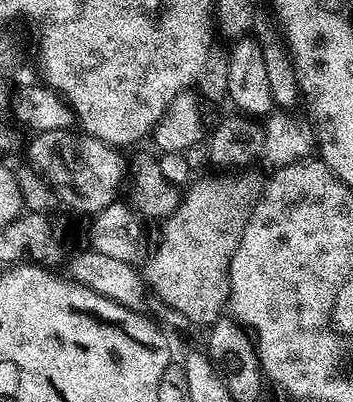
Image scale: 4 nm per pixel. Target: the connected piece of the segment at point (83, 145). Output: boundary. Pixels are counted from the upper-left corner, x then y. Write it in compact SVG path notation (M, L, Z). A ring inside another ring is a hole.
M58 130L37 133L26 150L27 165L37 175L44 179L45 183L53 189L57 201L66 204L80 212L91 216L102 208L106 208L111 202L117 201L119 192L126 182L126 158L123 158L121 151L114 146L107 146L97 138L89 138L81 135L72 136L72 133Z

